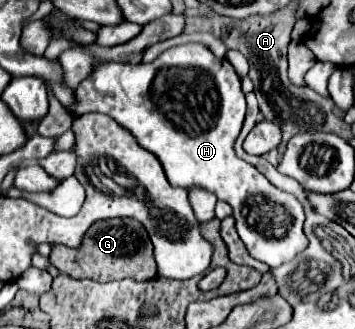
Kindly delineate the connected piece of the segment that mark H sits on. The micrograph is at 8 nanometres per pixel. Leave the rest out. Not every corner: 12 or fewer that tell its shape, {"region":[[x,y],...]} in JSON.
{"region":[[201,43],[103,63],[113,117],[175,187],[229,203],[251,257],[307,247],[303,205],[239,159],[241,79]]}

